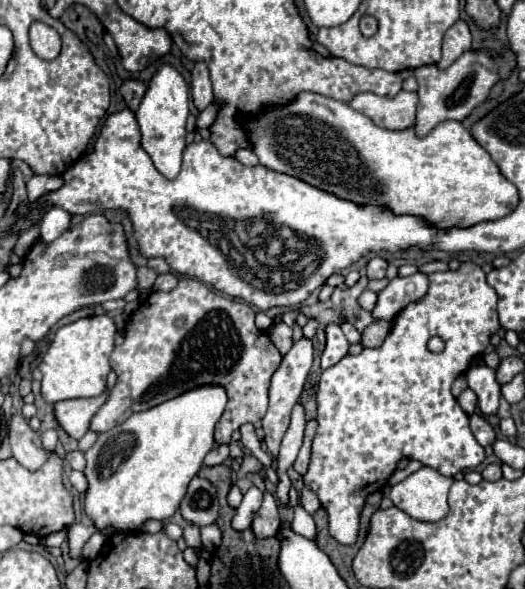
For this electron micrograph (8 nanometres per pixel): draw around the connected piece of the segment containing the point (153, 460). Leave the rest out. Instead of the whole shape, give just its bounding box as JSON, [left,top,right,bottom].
[82,385,227,561]

